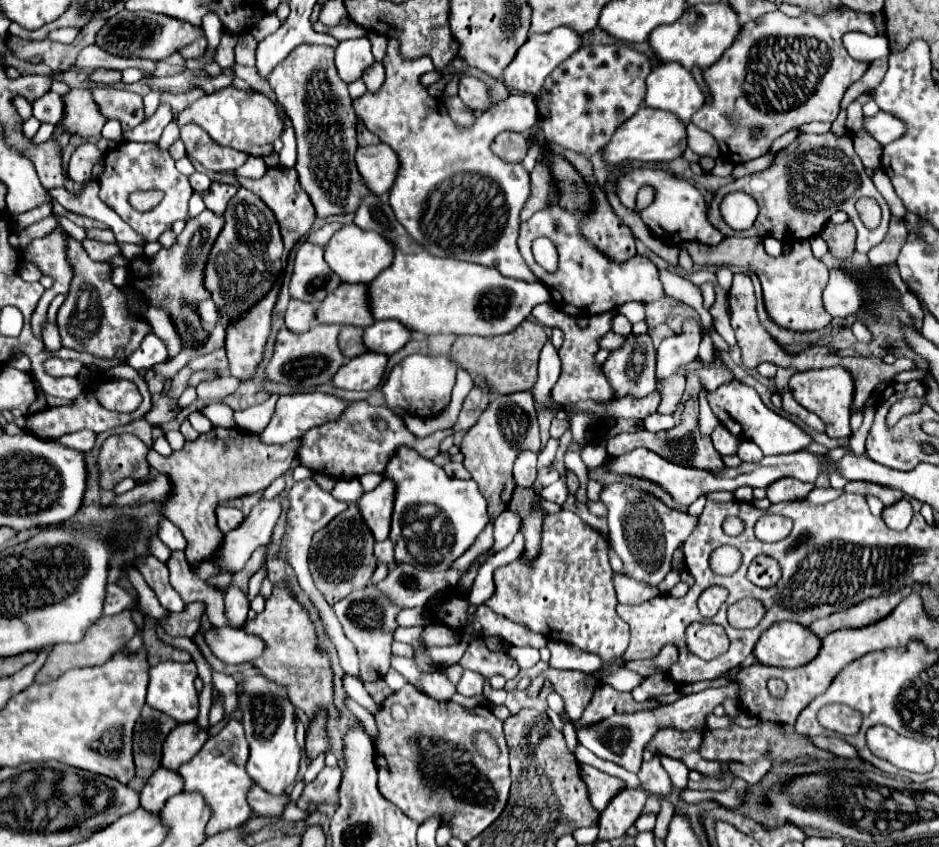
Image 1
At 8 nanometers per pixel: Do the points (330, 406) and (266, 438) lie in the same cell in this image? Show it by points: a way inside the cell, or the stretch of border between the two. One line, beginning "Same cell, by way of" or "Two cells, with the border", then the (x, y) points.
Same cell, by way of (305, 403), (273, 434)

